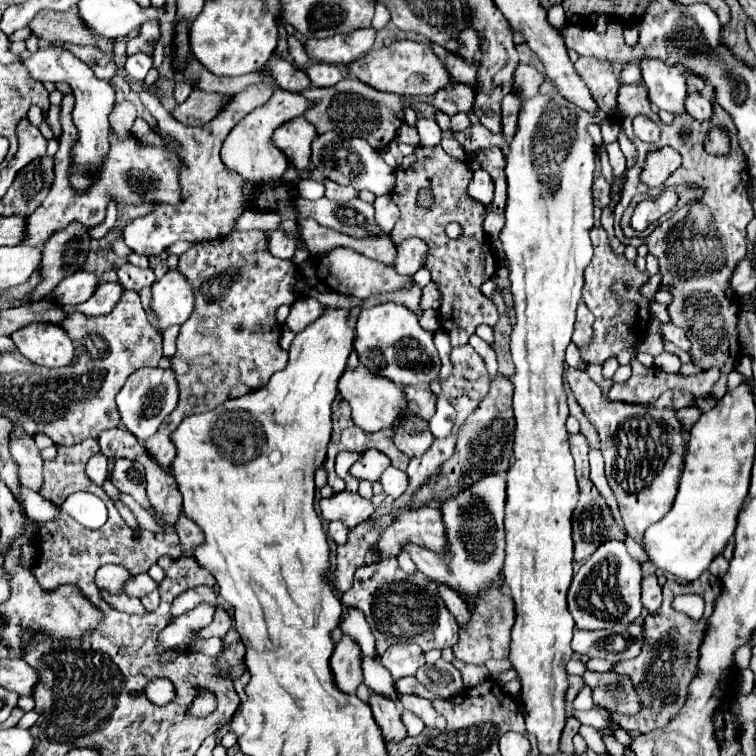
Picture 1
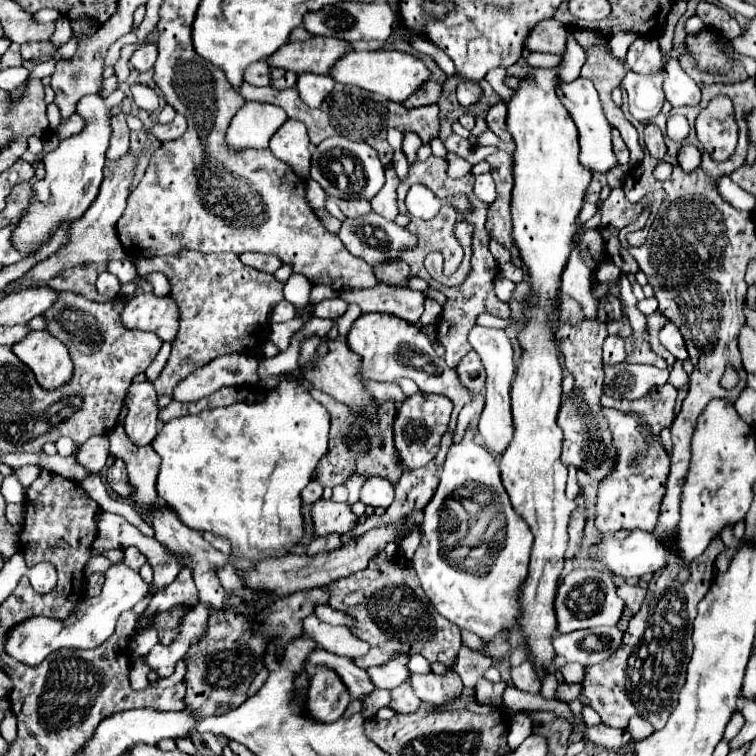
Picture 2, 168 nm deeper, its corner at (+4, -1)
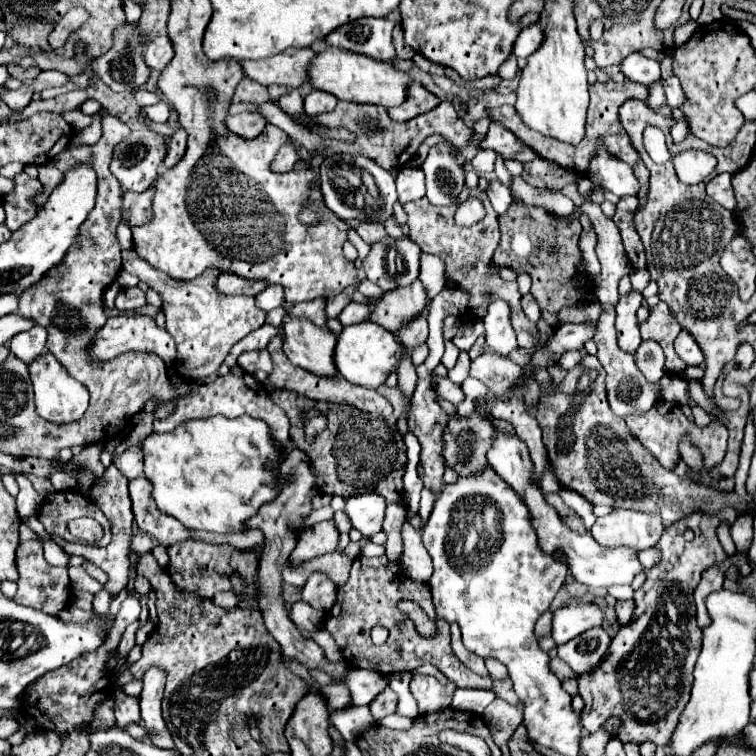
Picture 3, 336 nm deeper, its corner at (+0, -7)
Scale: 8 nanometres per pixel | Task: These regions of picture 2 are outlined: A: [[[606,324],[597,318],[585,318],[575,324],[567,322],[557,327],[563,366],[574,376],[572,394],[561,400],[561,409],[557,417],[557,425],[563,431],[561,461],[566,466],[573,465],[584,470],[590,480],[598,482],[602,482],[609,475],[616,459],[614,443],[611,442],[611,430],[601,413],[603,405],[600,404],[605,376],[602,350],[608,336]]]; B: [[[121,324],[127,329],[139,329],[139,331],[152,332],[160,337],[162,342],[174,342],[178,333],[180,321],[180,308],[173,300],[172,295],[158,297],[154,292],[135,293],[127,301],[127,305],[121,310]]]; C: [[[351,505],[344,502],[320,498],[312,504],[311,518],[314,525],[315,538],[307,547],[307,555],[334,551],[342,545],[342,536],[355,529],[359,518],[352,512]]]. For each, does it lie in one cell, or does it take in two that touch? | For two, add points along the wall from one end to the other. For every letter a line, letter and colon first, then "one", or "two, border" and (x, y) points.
A: one
B: one
C: two, border (341, 536), (337, 532), (330, 532), (327, 535), (315, 538)

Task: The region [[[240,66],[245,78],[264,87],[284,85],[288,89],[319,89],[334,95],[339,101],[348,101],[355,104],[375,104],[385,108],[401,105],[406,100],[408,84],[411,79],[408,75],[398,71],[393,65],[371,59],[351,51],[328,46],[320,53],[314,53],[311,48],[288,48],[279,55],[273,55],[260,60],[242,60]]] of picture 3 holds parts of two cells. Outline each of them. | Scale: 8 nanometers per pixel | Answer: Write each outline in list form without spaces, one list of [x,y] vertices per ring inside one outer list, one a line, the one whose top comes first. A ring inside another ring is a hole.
[[[328,46],[324,51],[316,53],[311,66],[308,69],[309,89],[319,89],[334,95],[339,101],[348,101],[355,104],[375,104],[382,105],[385,108],[392,108],[401,105],[406,100],[408,84],[411,84],[411,79],[408,75],[398,71],[393,65],[383,63],[382,61],[371,59],[351,51]]]
[[[288,48],[279,55],[260,60],[242,60],[245,78],[264,87],[284,85],[288,89],[303,89],[309,84],[308,69],[316,53],[311,48]]]

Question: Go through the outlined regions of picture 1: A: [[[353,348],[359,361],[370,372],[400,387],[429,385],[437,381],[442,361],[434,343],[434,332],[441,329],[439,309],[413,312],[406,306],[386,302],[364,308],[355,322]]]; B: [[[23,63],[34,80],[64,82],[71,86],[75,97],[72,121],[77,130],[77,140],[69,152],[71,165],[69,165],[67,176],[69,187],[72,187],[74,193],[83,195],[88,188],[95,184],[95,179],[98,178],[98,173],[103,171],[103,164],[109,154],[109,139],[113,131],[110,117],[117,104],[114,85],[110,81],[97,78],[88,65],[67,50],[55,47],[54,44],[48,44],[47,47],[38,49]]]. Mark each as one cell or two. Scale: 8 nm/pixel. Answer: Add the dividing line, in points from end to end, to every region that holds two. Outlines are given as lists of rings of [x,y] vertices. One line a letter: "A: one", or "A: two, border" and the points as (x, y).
A: two, border (419, 314), (419, 324), (425, 330), (433, 332)
B: one

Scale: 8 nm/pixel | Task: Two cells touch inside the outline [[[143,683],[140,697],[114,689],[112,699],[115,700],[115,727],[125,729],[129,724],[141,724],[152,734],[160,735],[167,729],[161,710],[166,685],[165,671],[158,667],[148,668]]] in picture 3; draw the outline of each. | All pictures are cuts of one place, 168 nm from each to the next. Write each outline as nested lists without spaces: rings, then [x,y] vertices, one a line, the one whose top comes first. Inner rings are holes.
[[[158,667],[148,668],[143,683],[144,689],[139,697],[142,726],[152,734],[160,735],[167,729],[161,710],[166,685],[165,671]]]
[[[114,689],[112,699],[115,700],[115,727],[125,729],[129,724],[143,724],[139,697],[126,695],[123,690]]]

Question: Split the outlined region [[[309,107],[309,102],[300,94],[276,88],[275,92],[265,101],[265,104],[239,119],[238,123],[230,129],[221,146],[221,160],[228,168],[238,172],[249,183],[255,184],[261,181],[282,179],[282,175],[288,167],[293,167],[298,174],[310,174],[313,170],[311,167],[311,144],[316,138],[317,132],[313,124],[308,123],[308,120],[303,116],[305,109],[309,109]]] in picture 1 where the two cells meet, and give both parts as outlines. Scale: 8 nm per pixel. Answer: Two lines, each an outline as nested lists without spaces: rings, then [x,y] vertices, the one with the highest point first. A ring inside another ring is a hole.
[[[276,88],[265,104],[239,119],[238,123],[230,129],[221,146],[221,160],[228,168],[238,172],[249,183],[258,184],[261,181],[282,179],[289,164],[285,160],[284,153],[274,145],[274,132],[281,124],[302,116],[305,109],[309,109],[309,107],[309,102],[300,94]]]
[[[302,115],[281,124],[273,135],[274,145],[284,153],[289,167],[295,172],[311,173],[311,144],[316,138],[316,128]]]

